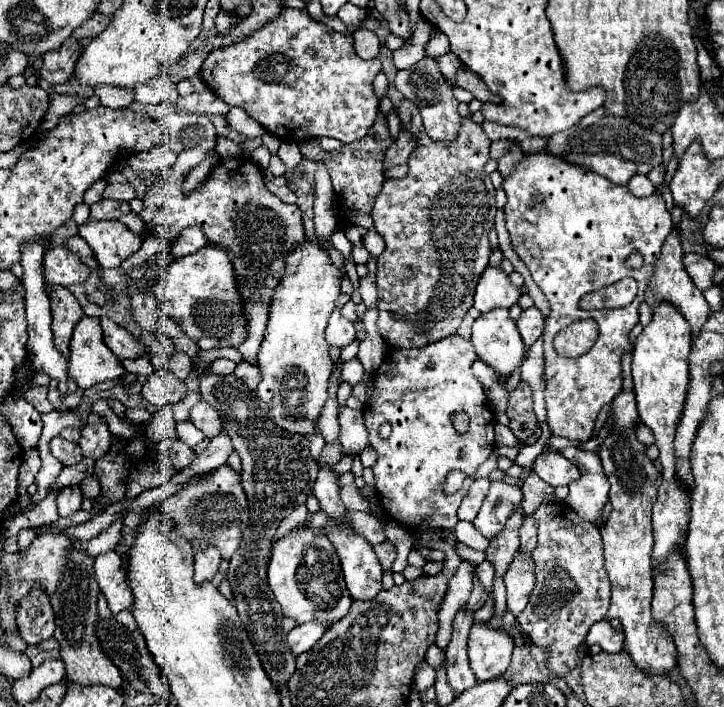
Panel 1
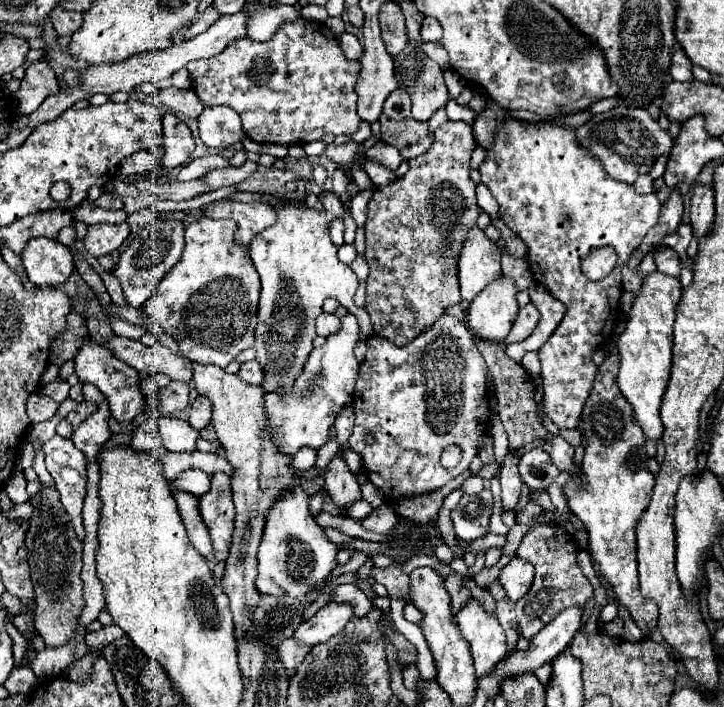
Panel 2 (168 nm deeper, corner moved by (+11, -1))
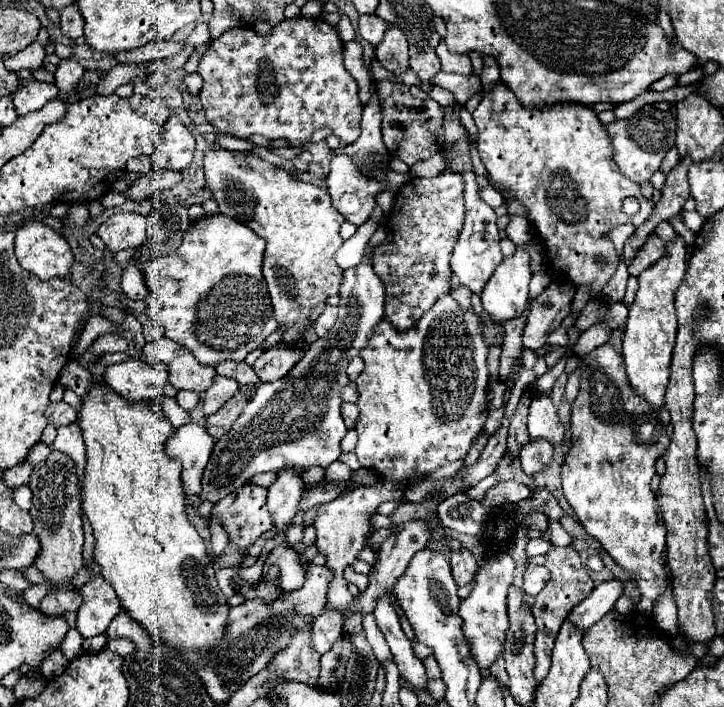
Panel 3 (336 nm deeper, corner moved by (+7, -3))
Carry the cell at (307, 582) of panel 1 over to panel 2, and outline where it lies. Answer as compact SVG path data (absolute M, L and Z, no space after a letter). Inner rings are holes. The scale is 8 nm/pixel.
M301 485L285 489L281 497L265 515L265 531L259 545L259 575L255 589L267 595L291 595L305 599L309 587L323 583L327 575L337 567L337 545L327 541L323 529L309 515L309 495Z

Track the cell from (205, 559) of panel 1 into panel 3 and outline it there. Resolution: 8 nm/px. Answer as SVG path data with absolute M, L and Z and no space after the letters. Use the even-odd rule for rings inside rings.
M197 423L177 427L167 441L167 455L183 465L181 481L191 507L201 503L201 475L213 445L215 437L209 437L209 433Z

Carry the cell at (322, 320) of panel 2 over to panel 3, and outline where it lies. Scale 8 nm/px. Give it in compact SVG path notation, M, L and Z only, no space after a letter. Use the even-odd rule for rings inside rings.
M327 305L325 309L323 309L323 313L319 315L319 319L315 321L315 333L319 335L319 337L325 337L331 329L333 329L333 325L335 325L335 321L337 321L337 307L331 307L331 305Z

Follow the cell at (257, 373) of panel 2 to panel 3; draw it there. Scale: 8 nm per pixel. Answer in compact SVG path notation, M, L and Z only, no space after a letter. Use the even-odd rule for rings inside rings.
M275 345L275 347L263 351L263 355L255 361L253 369L255 369L257 377L261 379L261 383L277 381L277 379L285 377L285 373L289 373L289 369L299 359L301 359L301 353L293 353L293 349L285 349L283 345Z

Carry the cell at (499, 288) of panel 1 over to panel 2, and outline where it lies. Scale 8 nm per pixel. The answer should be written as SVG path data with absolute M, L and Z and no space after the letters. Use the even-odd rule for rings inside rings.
M475 225L465 235L457 265L461 297L473 301L479 291L501 275L501 249Z

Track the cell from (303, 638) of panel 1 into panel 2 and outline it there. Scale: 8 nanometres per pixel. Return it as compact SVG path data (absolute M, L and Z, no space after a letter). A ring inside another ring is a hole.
M329 603L295 631L295 639L309 645L323 643L333 635L337 635L353 617L355 617L355 611L351 603Z

